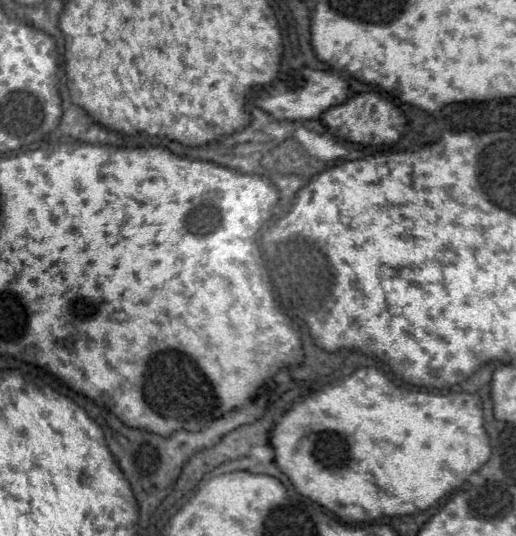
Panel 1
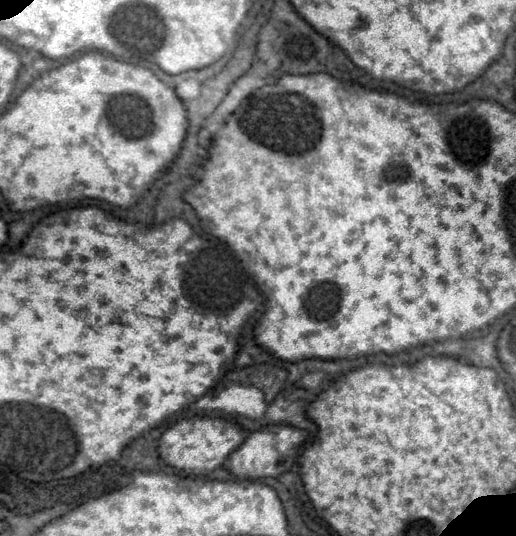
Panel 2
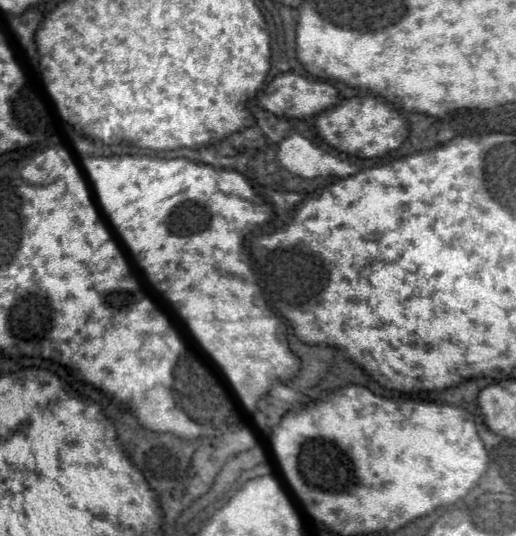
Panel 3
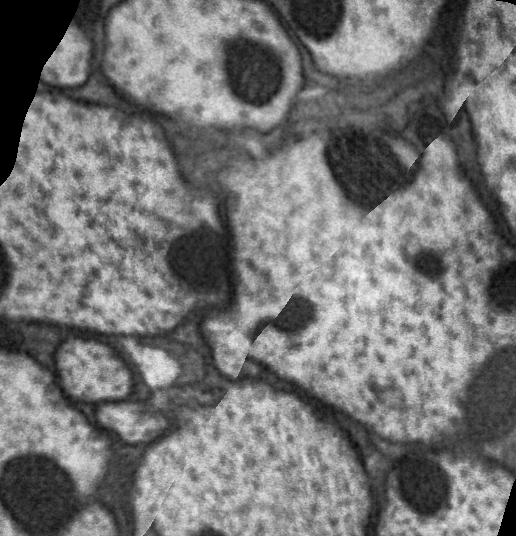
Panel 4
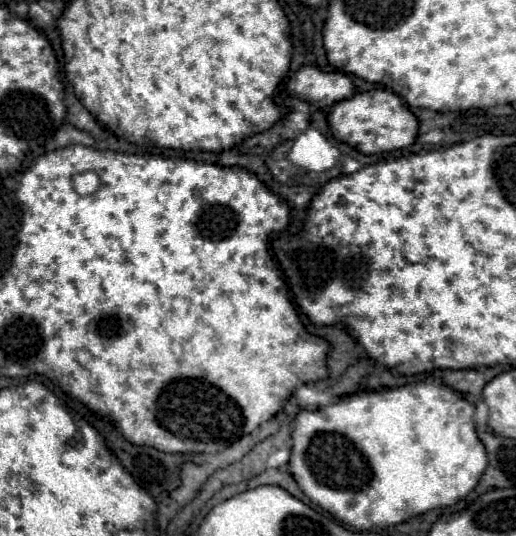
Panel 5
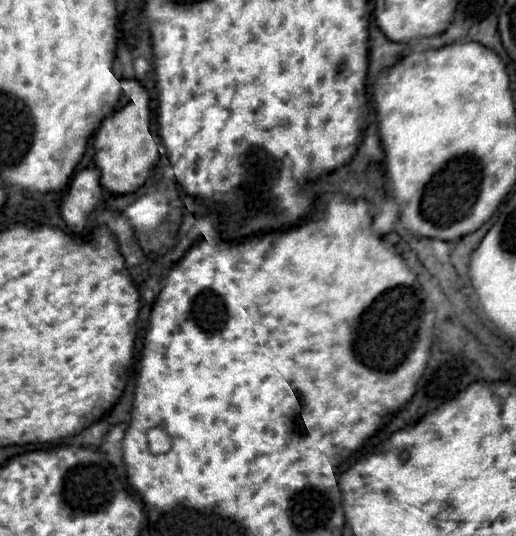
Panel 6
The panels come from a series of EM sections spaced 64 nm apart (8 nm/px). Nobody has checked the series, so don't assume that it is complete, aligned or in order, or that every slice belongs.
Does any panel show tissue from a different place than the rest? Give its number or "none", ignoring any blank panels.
none

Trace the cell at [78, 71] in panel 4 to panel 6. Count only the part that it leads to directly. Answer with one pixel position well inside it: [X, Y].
[415, 4]

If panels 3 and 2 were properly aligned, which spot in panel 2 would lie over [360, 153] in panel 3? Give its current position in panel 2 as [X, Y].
[194, 419]

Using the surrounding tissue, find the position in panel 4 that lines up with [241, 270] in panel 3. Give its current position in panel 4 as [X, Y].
[246, 275]

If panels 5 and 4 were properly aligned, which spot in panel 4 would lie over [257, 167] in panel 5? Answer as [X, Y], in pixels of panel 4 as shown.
[214, 371]

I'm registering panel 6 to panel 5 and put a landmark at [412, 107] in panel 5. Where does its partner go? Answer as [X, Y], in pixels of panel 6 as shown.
[117, 107]

